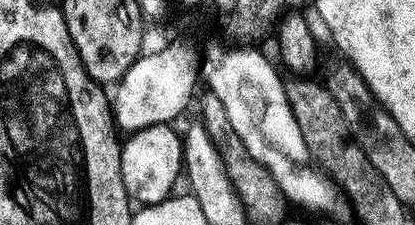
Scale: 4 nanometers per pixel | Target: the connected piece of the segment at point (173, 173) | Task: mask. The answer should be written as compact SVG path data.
M170 124L139 129L122 144L121 175L132 202L140 206L159 205L172 196L175 180L184 172L183 142Z

